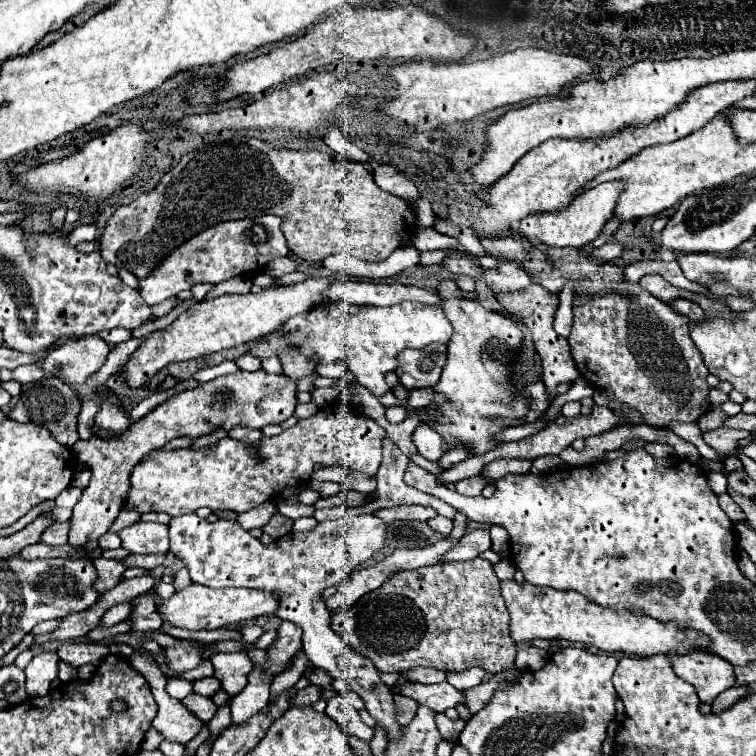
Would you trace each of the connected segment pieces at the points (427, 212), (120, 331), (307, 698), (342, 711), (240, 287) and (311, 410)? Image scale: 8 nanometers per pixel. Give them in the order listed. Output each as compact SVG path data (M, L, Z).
M425 198L417 200L417 224L423 227L432 227L434 224L434 214L432 212L432 205Z
M114 328L114 330L104 330L100 336L102 336L110 346L116 346L116 344L132 338L132 332L126 330L126 328Z
M310 684L308 688L302 688L298 690L298 694L294 694L294 702L290 702L290 706L312 706L318 698L320 698L320 686Z
M336 694L334 698L328 700L328 706L326 706L326 714L330 718L334 718L342 730L346 730L346 734L352 734L352 736L358 736L360 740L364 742L370 742L374 738L374 728L366 726L358 712L346 702L340 698L340 694Z
M234 277L227 281L217 284L208 294L205 299L215 298L224 294L247 294L250 292L253 283L249 279L243 277Z
M308 402L308 404L298 404L298 406L296 406L296 412L294 412L294 416L296 416L298 420L304 420L305 418L314 416L318 410L318 407L312 402Z

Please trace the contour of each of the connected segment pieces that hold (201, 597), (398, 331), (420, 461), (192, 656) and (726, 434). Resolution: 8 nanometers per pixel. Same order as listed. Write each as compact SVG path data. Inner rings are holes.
M190 584L188 588L176 590L176 594L170 600L164 600L162 614L166 620L178 628L186 630L216 630L230 624L240 624L258 616L274 616L274 610L278 608L278 596L266 594L264 590L238 590L238 588L226 588L226 590L210 590L206 586Z
M324 302L306 314L290 318L282 328L270 332L268 336L256 340L248 354L264 360L270 356L280 356L288 346L292 350L308 356L314 366L330 364L336 360L346 360L356 376L356 382L372 390L376 396L388 392L384 376L400 366L400 352L406 348L424 348L432 342L448 344L454 334L444 310L440 306L424 306L418 302L400 302L388 308L370 304L350 304L350 302Z
M419 453L411 454L409 458L412 462L424 468L424 470L428 470L428 472L432 472L432 474L438 474L438 472L440 472L440 468L438 468L438 464L434 464L434 462L430 462L430 460L425 459Z
M198 642L182 644L182 646L170 646L166 648L166 664L174 672L186 672L192 670L202 662L202 656L198 652Z
M718 428L718 430L710 430L710 432L704 432L702 438L708 446L712 446L718 454L724 454L724 452L730 452L736 448L736 442L740 438L748 438L750 434L746 430L732 430L732 428Z

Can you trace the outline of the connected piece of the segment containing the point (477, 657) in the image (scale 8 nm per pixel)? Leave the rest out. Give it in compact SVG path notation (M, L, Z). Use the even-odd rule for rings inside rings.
M474 558L468 562L442 562L410 572L398 572L378 590L362 596L352 608L332 614L330 626L350 648L368 656L380 672L402 672L416 666L428 666L442 672L462 672L472 666L482 666L486 672L498 674L514 668L516 658L516 644L510 640L508 622L510 616L492 564L484 558Z

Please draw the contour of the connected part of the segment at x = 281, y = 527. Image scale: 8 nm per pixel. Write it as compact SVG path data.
M274 514L270 518L270 522L262 528L262 532L268 534L268 536L272 536L274 540L280 538L280 536L284 536L284 534L288 534L290 530L292 530L292 520L286 518L286 516L282 516L282 514Z

